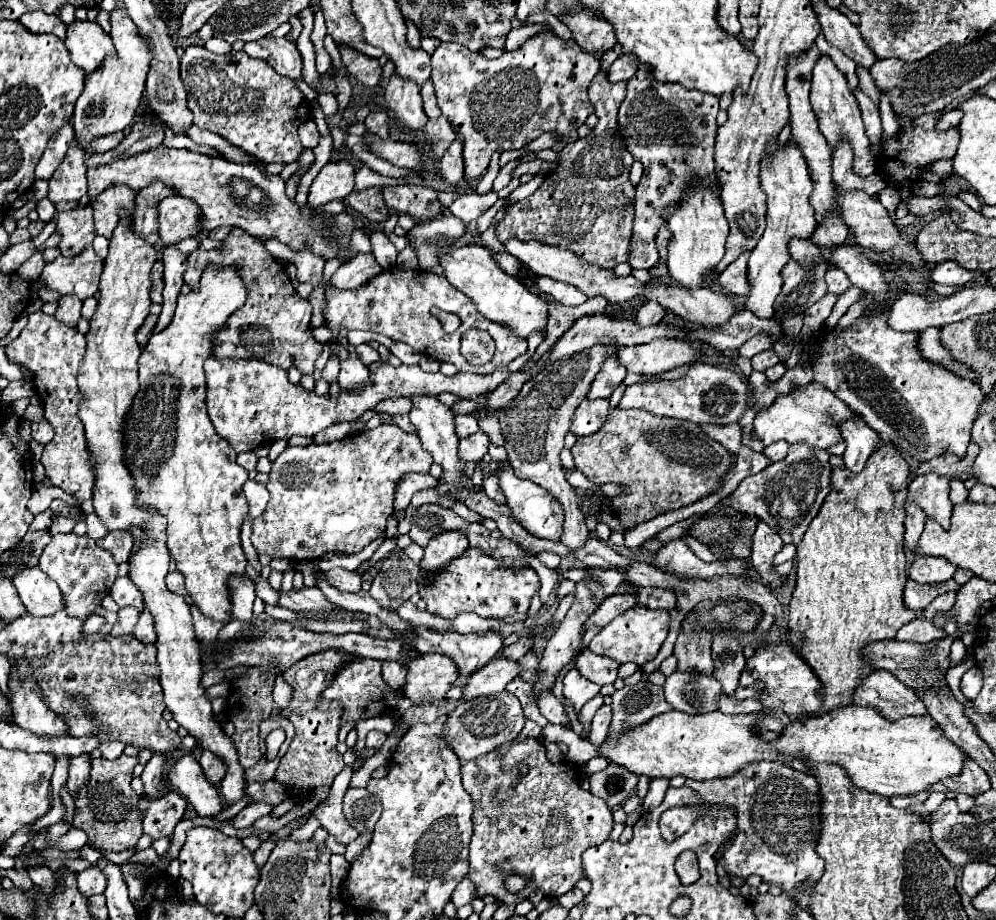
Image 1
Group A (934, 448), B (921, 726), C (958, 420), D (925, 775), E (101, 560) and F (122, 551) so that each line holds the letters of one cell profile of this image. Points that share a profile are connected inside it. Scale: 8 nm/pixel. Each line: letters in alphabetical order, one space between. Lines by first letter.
A C
B D
E
F

